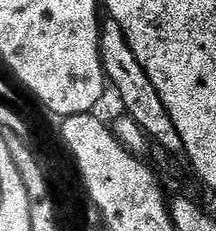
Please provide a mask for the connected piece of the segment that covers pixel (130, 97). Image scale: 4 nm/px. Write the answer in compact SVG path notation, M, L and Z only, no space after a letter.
M105 17L100 23L100 59L107 85L116 89L116 94L124 105L123 113L132 118L138 128L142 128L149 143L156 142L173 156L179 155L184 149L182 136L178 136L178 128L174 128L174 120L170 120L170 112L166 112L162 96L158 96L154 84L150 84L150 76L146 76L142 64L138 64L122 28L110 17Z

